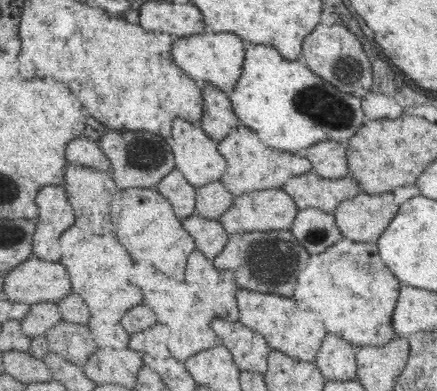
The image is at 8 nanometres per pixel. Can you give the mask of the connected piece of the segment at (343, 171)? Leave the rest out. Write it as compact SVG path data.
M324 140L301 151L312 163L312 172L327 179L351 177L346 159L346 143Z

